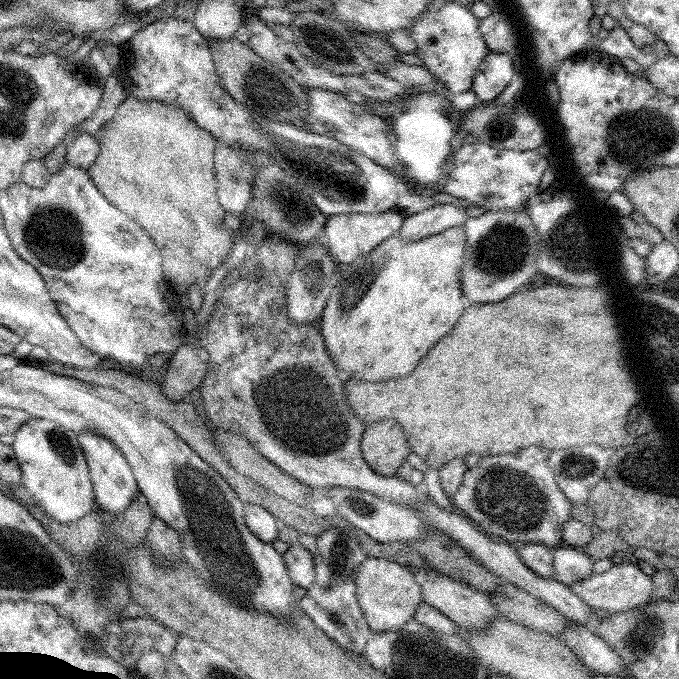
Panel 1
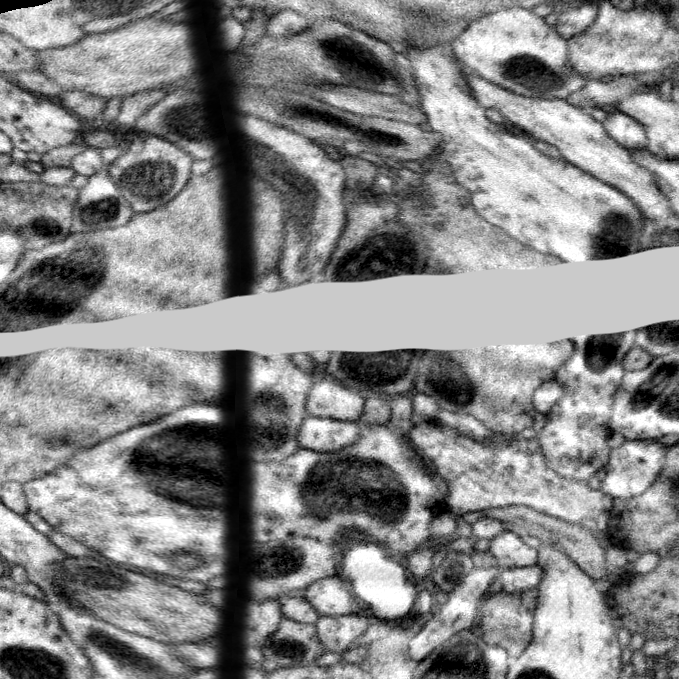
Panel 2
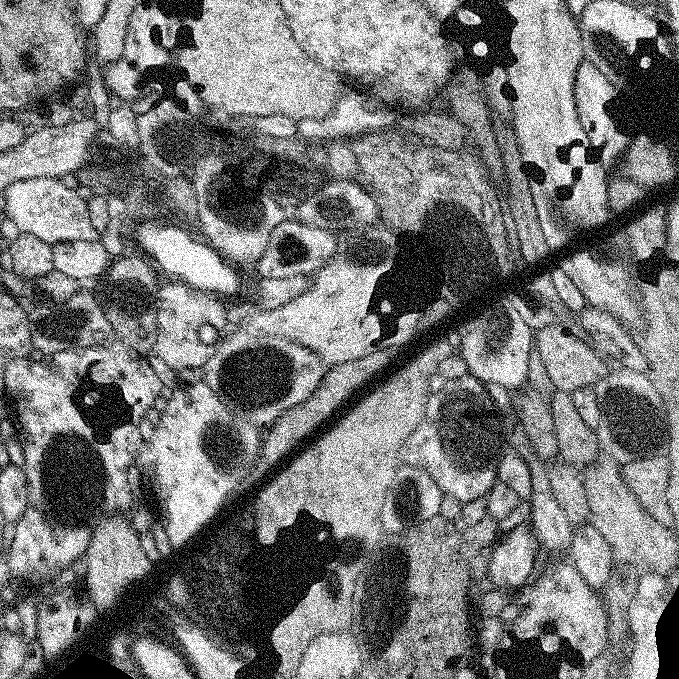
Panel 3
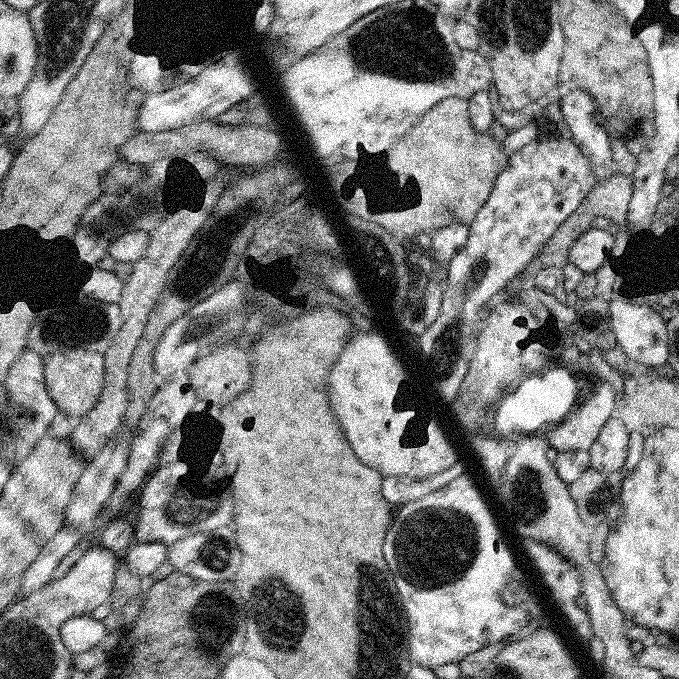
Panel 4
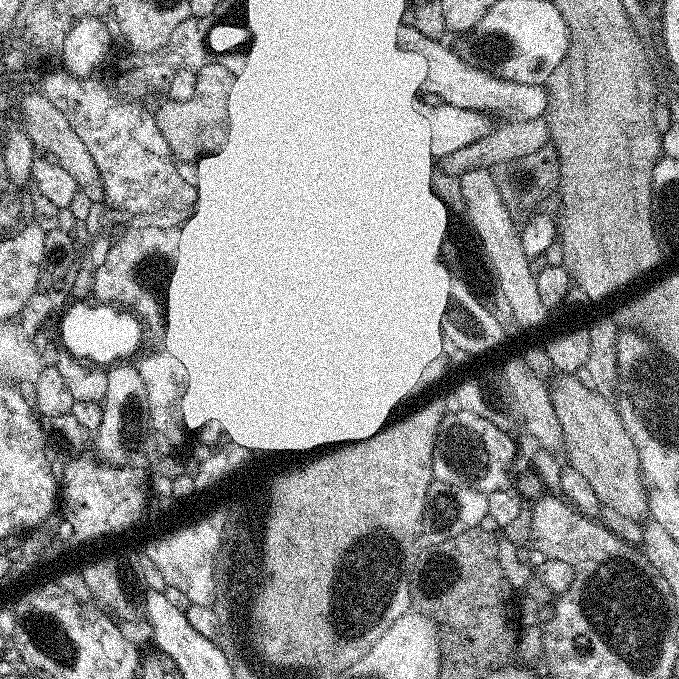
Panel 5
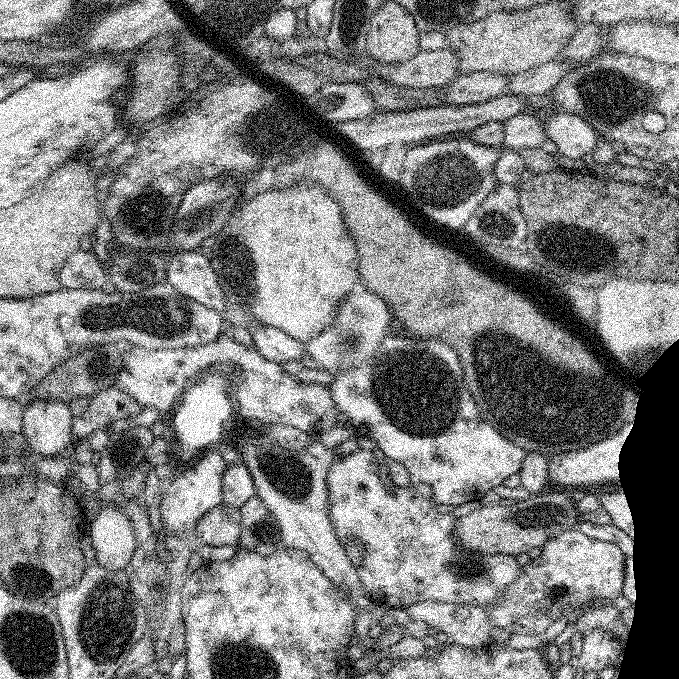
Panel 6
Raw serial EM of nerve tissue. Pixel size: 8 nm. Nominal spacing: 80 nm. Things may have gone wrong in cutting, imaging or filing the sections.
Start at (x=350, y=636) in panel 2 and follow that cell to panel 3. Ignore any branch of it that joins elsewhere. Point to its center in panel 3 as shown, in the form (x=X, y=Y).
(x=33, y=258)

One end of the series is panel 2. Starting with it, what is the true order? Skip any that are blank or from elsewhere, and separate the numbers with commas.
2, 5, 4, 6, 1, 3

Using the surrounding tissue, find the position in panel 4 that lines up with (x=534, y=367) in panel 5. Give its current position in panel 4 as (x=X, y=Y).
(x=111, y=414)

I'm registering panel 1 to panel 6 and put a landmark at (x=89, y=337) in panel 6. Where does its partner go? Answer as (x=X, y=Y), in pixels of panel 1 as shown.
(x=246, y=106)

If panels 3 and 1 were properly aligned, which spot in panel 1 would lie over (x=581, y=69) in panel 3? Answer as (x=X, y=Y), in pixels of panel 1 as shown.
(x=89, y=442)

